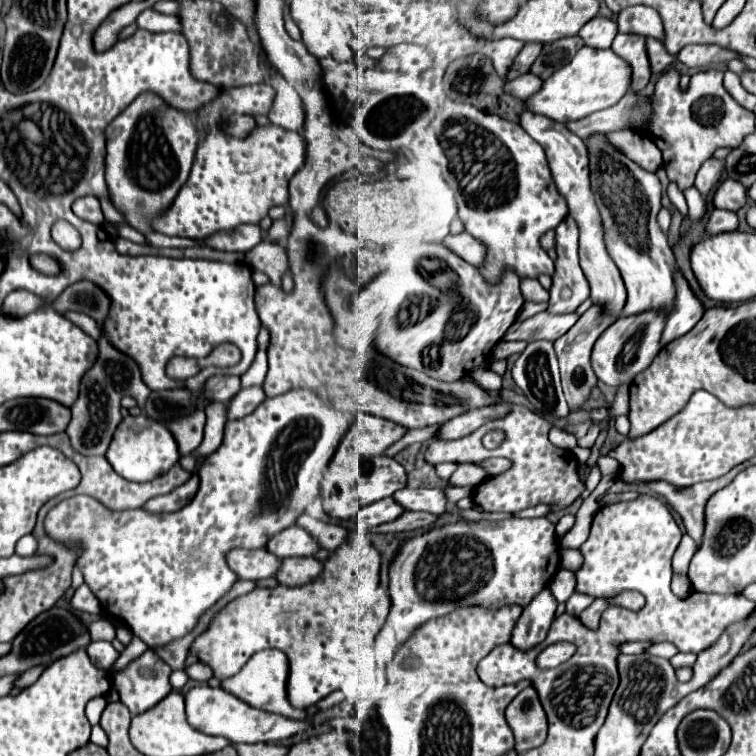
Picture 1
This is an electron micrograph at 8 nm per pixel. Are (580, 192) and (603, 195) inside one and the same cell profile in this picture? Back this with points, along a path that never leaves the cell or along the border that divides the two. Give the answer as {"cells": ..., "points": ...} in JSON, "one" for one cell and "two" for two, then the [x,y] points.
{"cells":"two","points":[[585,140],[588,150],[589,184],[593,193],[593,200],[599,209],[605,248],[621,273]]}

